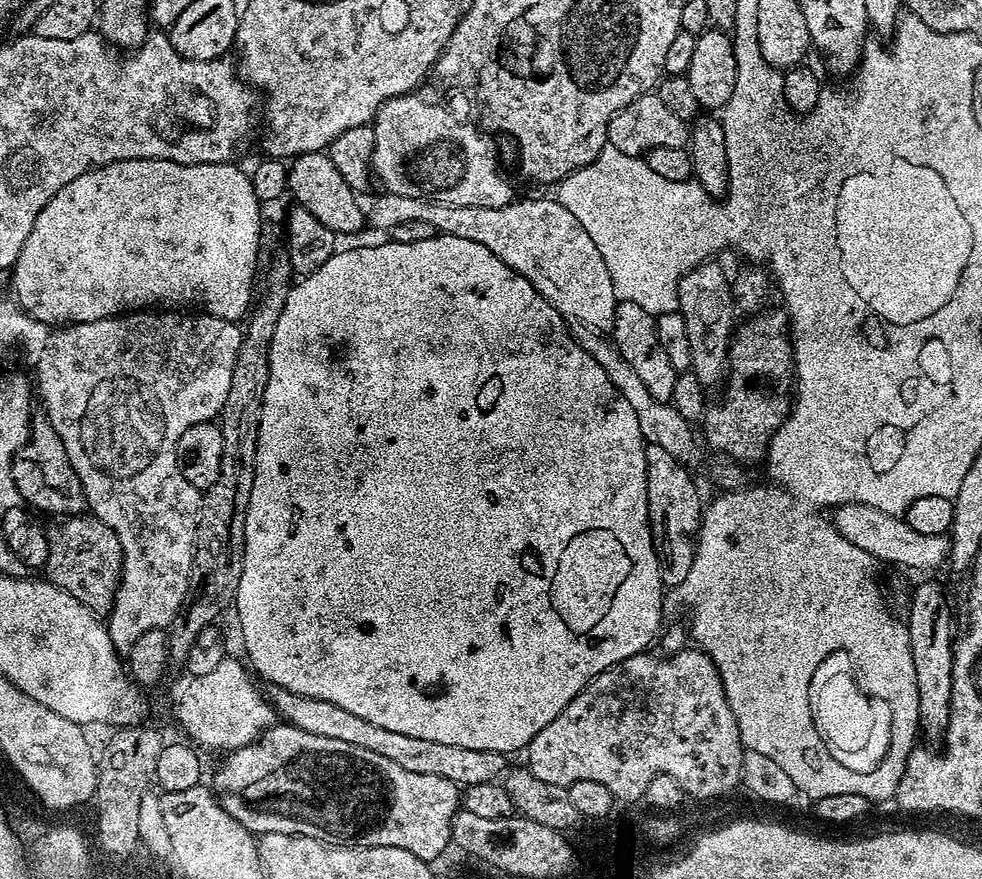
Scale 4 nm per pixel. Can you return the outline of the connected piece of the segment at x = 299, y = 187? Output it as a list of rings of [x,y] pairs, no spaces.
[[[327,151],[302,152],[288,164],[288,192],[293,196],[295,203],[301,208],[310,210],[322,226],[330,226],[330,230],[337,237],[344,238],[360,227],[365,227],[366,212],[356,201],[357,189],[350,187],[346,178],[338,174],[334,162],[328,157]]]

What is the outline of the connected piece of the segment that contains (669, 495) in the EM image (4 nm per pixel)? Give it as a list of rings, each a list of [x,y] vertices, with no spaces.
[[[645,443],[644,453],[646,454],[646,482],[648,483],[648,519],[652,526],[652,545],[656,551],[656,556],[660,559],[660,577],[664,583],[665,589],[679,589],[686,582],[686,574],[690,574],[692,569],[688,560],[688,543],[694,539],[694,532],[688,528],[683,528],[676,521],[676,516],[680,516],[692,504],[692,499],[696,496],[696,484],[692,481],[689,469],[683,466],[679,460],[674,458],[674,454],[666,454],[666,450],[662,450],[662,446],[654,446]]]

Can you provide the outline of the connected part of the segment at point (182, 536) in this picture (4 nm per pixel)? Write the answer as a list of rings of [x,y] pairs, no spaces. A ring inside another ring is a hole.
[[[132,310],[127,314],[111,316],[105,320],[82,322],[57,327],[49,331],[46,347],[42,349],[42,358],[34,366],[34,384],[38,389],[38,400],[44,403],[43,415],[54,426],[58,438],[62,438],[62,446],[66,446],[66,454],[70,458],[70,466],[74,466],[74,474],[78,474],[78,482],[82,482],[84,493],[88,499],[91,515],[98,517],[114,534],[118,534],[118,542],[122,542],[124,551],[124,568],[120,572],[120,585],[116,591],[116,600],[112,603],[112,611],[106,617],[108,634],[117,650],[127,650],[150,630],[167,629],[184,604],[184,595],[188,592],[188,579],[192,573],[192,555],[196,549],[196,523],[200,517],[201,489],[195,488],[180,473],[176,461],[178,438],[190,430],[190,426],[198,426],[215,421],[219,417],[222,406],[226,402],[226,394],[230,394],[230,378],[234,378],[234,362],[238,358],[242,328],[239,323],[211,316],[203,310],[197,316],[187,316],[184,310]]]

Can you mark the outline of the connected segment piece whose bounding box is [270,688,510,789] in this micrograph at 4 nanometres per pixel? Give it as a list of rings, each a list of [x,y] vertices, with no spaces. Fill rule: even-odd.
[[[281,688],[271,693],[270,699],[272,707],[287,723],[293,724],[298,730],[306,730],[306,734],[334,738],[337,742],[350,742],[350,746],[358,746],[358,750],[371,750],[374,754],[382,754],[382,758],[390,758],[390,762],[402,766],[402,770],[410,770],[413,774],[435,774],[438,778],[454,782],[461,789],[482,786],[483,783],[497,783],[510,767],[509,757],[503,752],[466,750],[466,746],[445,746],[442,742],[426,742],[426,738],[394,734],[394,730],[382,730],[382,726],[365,722],[340,706],[334,706],[332,702],[290,694]]]

